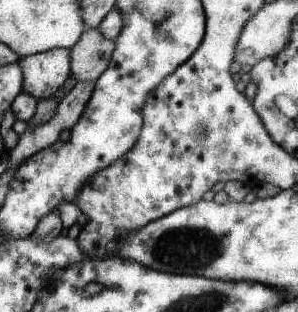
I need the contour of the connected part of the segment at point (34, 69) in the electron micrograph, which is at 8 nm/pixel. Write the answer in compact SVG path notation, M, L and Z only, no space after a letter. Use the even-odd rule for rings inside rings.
M52 48L18 61L23 71L23 91L38 101L54 97L71 76L71 50Z

